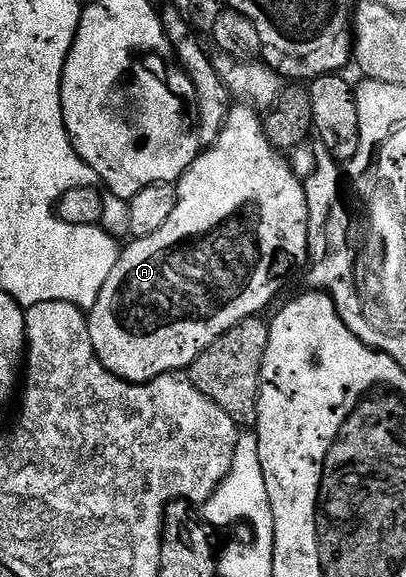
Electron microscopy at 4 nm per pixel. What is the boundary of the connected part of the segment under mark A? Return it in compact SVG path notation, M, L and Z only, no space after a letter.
M240 102L234 103L229 109L227 126L223 126L223 134L210 148L204 149L193 161L192 166L176 181L177 205L171 218L155 234L138 236L132 242L120 249L120 256L115 262L115 268L111 270L107 282L99 292L98 300L92 309L87 312L89 318L89 333L91 334L91 346L95 346L95 354L99 362L111 374L115 374L124 380L130 380L133 384L147 384L156 376L168 376L187 370L231 326L243 322L247 318L264 313L264 308L276 298L285 284L285 279L296 270L297 264L308 261L309 257L309 232L308 232L308 204L305 185L302 177L293 173L293 168L284 160L282 153L267 138L265 126L258 109L250 108L249 105Z

